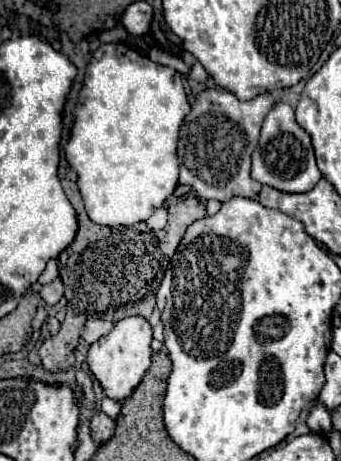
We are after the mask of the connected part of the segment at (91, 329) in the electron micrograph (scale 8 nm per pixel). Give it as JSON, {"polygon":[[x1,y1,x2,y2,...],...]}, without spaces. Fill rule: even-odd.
{"polygon":[[87,320,83,330,81,330,81,338,87,342,87,344,93,344,97,342,101,336,109,334,113,328,113,322,107,322,107,320]]}

